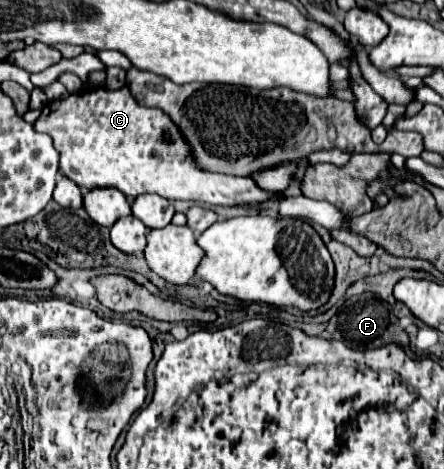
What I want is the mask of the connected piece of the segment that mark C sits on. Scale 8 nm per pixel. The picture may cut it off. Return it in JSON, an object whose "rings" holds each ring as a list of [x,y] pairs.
{"rings":[[[96,86],[80,94],[74,92],[64,100],[52,100],[42,108],[34,128],[52,136],[60,152],[62,174],[72,178],[82,190],[112,186],[132,198],[150,192],[168,200],[192,200],[220,206],[258,204],[284,198],[282,192],[260,188],[252,176],[214,174],[198,168],[186,136],[172,118],[160,108],[138,106],[128,86],[118,90]]]}

